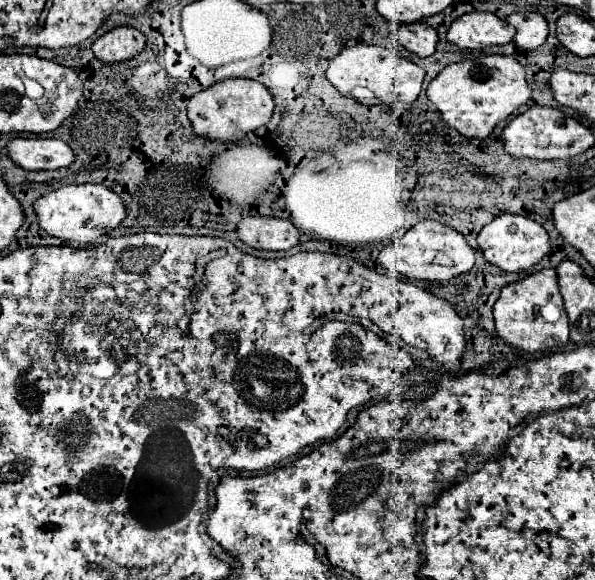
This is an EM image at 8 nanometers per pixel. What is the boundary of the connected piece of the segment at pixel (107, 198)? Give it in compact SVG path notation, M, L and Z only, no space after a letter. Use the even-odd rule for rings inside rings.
M96 183L62 185L60 189L42 195L34 203L34 211L40 229L62 241L78 241L78 243L92 243L96 237L106 235L108 231L118 227L126 217L126 207L122 199L104 185Z

